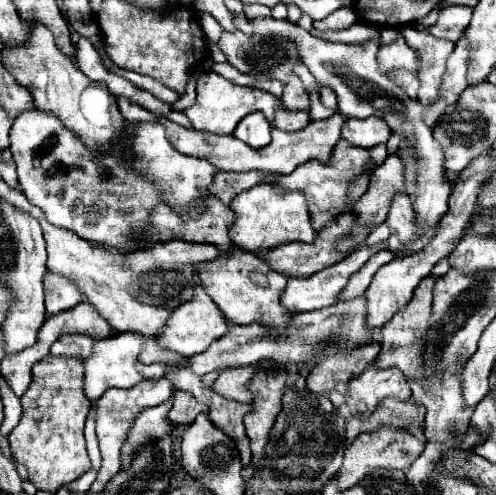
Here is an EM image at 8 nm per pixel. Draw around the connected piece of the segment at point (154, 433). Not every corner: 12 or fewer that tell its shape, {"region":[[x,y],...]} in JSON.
{"region":[[170,401],[144,409],[122,449],[122,465],[168,431]]}

